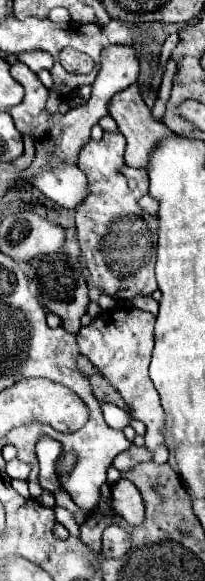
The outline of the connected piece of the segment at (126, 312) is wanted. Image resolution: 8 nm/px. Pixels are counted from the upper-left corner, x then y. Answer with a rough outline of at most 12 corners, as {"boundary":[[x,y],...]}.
{"boundary":[[116,307],[78,345],[146,425],[166,463],[164,409],[148,377],[154,315]]}

